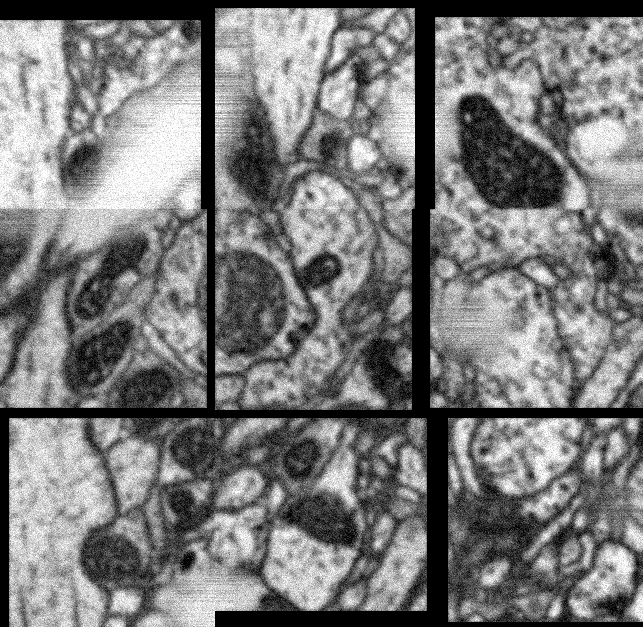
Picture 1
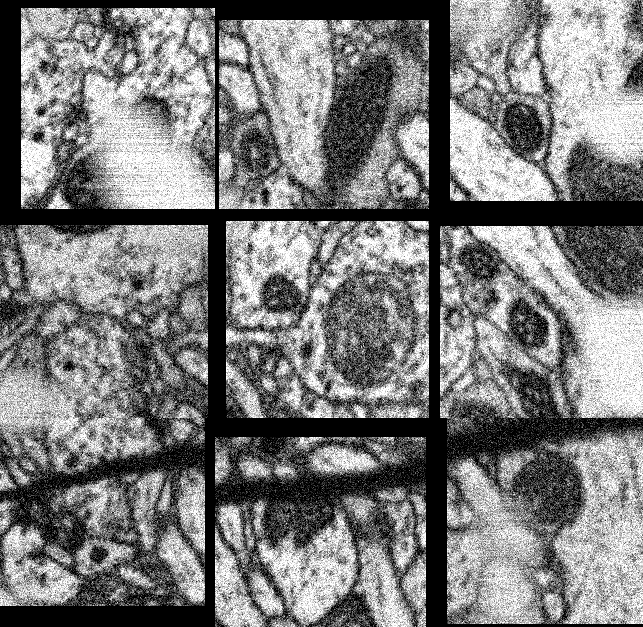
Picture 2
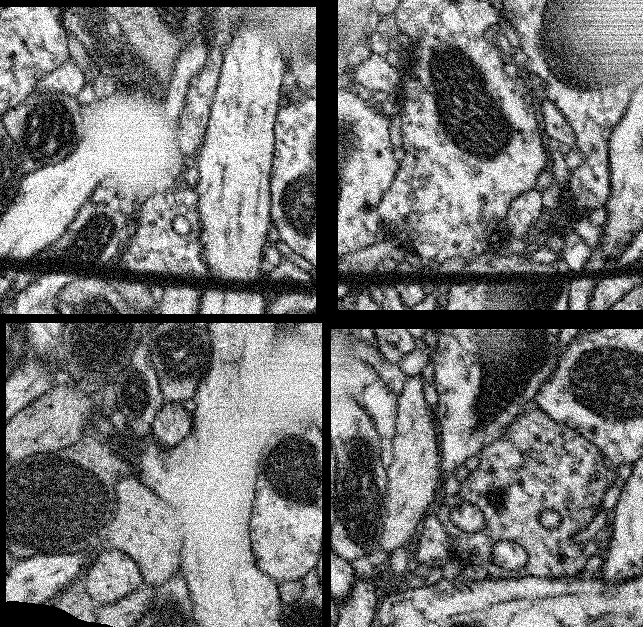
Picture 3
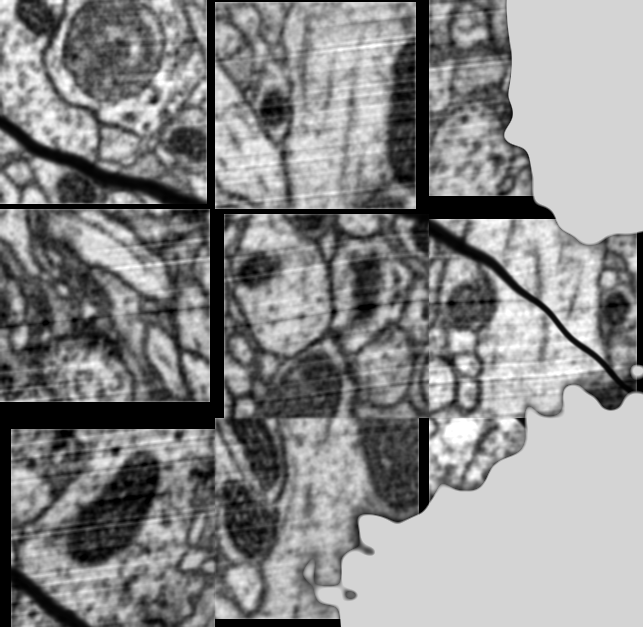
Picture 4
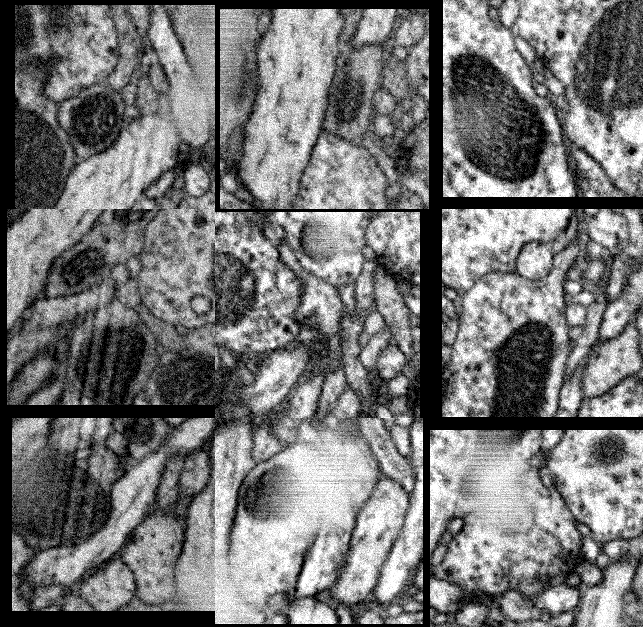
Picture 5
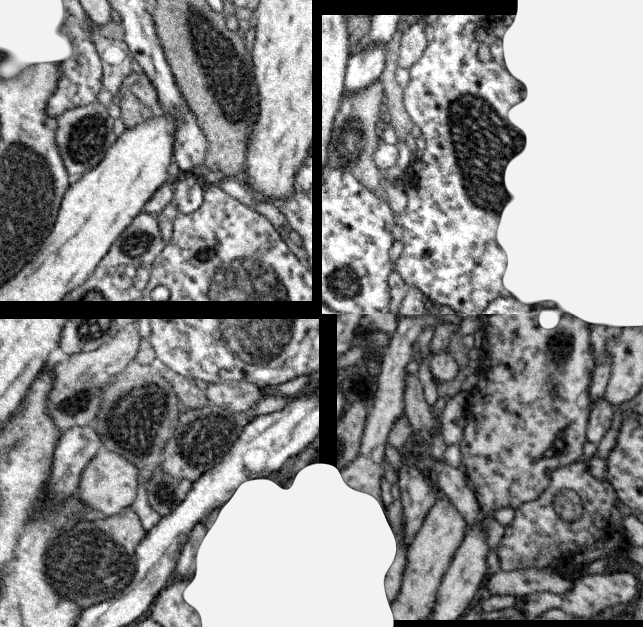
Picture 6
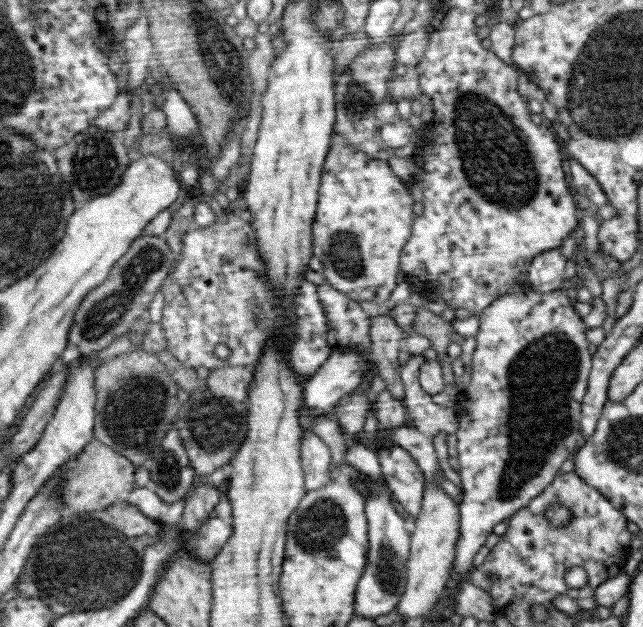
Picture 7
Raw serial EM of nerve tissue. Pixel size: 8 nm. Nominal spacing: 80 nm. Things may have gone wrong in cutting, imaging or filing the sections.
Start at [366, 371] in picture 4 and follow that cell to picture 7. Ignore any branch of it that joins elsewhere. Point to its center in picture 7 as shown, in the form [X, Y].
[184, 597]

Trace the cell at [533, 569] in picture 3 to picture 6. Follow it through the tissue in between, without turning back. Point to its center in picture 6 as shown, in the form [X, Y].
[537, 539]

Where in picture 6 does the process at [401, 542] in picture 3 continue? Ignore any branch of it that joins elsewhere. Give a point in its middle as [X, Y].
[430, 557]

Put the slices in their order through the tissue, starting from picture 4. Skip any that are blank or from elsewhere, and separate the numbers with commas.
4, 1, 2, 6, 5, 7, 3

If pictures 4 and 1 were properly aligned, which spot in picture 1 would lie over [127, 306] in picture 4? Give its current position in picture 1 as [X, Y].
[470, 598]

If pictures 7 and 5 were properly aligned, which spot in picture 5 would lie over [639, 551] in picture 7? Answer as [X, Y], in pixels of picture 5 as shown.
[597, 558]

